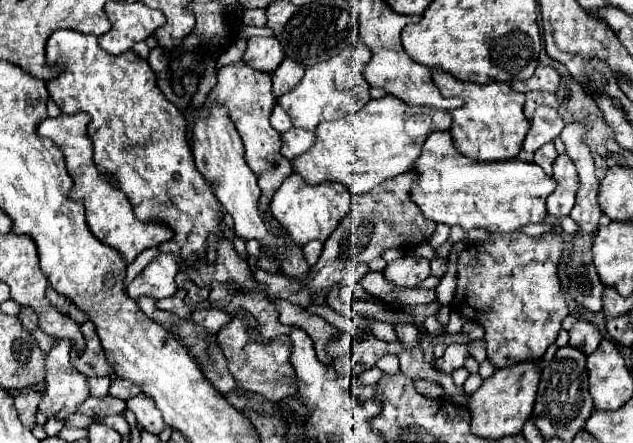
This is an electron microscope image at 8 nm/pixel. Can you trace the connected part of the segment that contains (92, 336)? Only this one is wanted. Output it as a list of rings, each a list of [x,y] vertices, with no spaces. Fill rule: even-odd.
[[[85,322],[81,326],[81,332],[87,340],[87,346],[85,346],[85,352],[83,356],[77,356],[73,358],[75,362],[75,368],[85,374],[85,376],[109,376],[113,374],[113,368],[111,364],[107,362],[107,356],[105,356],[105,350],[101,348],[101,340],[99,336],[95,334],[95,328],[91,322]]]

